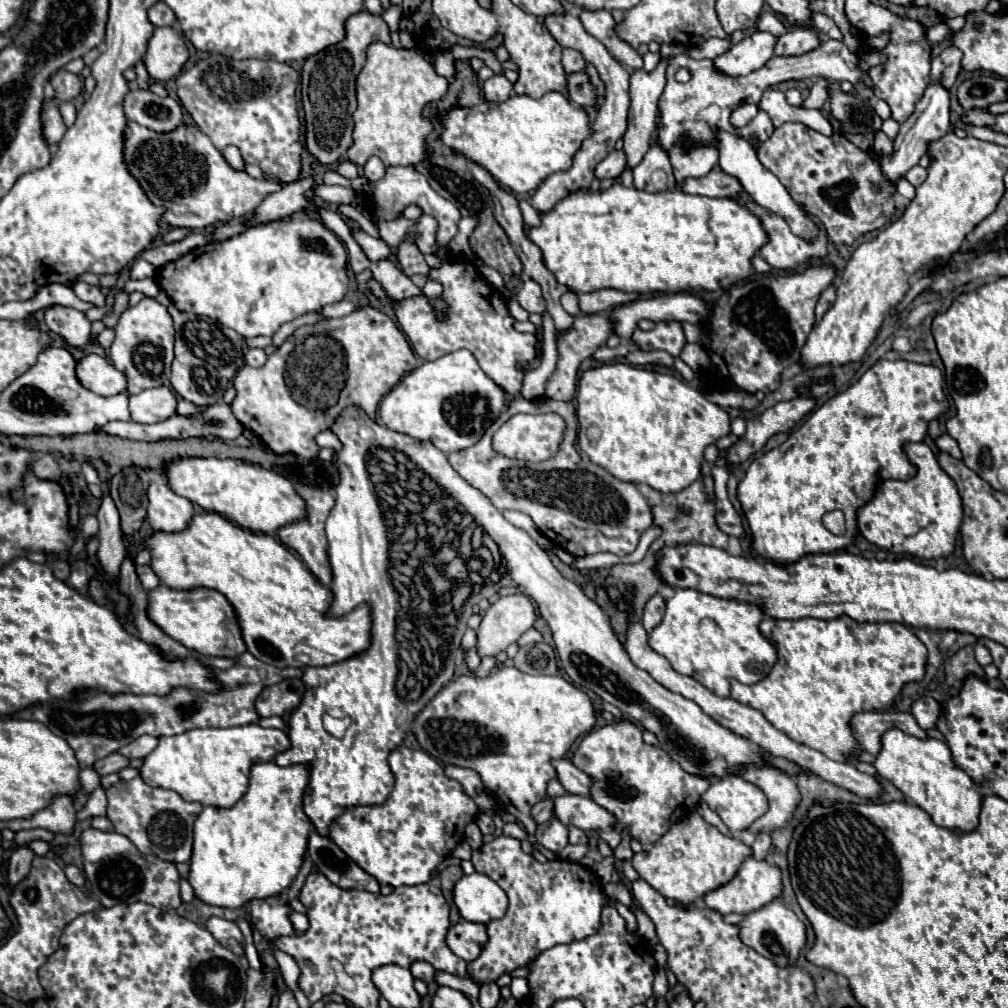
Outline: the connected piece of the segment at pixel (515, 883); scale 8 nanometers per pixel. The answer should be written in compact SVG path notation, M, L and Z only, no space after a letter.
M498 836L492 842L484 844L480 850L474 850L472 864L476 872L486 874L492 878L508 896L510 906L504 918L494 920L488 924L488 942L480 954L478 960L468 964L468 976L476 982L496 982L502 974L510 974L516 968L522 968L538 958L540 952L550 950L558 944L570 944L576 940L582 940L586 936L592 936L600 930L600 912L610 902L604 888L600 886L596 874L578 862L570 860L548 860L546 864L540 864L532 858L532 854L526 854L520 846L520 840L510 836Z

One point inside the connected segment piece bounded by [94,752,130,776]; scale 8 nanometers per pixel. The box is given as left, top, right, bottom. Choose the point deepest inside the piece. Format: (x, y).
(115, 762)

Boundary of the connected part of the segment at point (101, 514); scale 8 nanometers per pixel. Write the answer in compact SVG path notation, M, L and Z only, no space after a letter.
M104 494L96 516L100 522L98 560L106 574L116 576L120 572L120 564L126 556L126 548L124 548L124 536L120 530L120 516L118 516L116 504L110 498L110 494Z

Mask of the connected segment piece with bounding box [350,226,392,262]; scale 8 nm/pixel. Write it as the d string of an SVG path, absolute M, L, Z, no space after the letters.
M358 226L350 228L350 234L352 234L352 238L360 244L362 252L366 254L366 258L368 258L370 262L380 262L380 260L392 256L390 246L388 246L382 238L372 238L370 234L366 234L366 232L364 232L362 228L358 228Z

